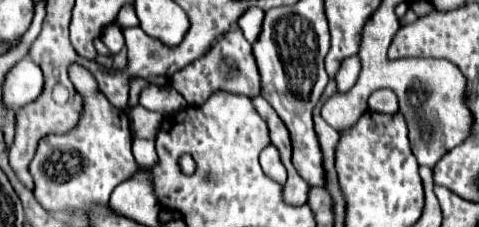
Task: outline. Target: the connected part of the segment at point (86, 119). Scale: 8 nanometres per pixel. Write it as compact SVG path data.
M71 65L69 77L75 89L85 99L85 111L79 125L67 137L45 137L35 159L29 163L33 177L33 195L45 211L81 211L91 205L109 203L111 191L135 173L135 159L131 153L129 119L123 111L115 109L95 85L95 77L79 65Z

